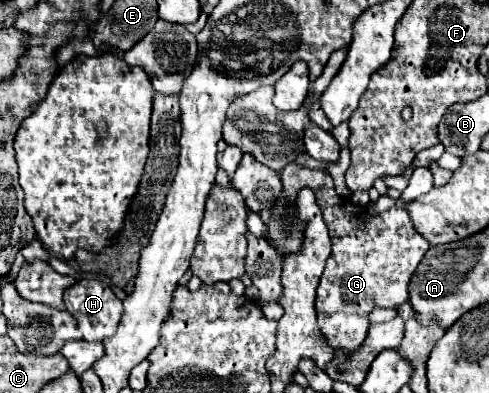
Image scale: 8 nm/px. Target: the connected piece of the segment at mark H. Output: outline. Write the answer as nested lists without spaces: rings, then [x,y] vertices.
[[[78,280],[64,292],[66,310],[72,312],[86,342],[100,342],[116,332],[122,302],[102,280]]]

